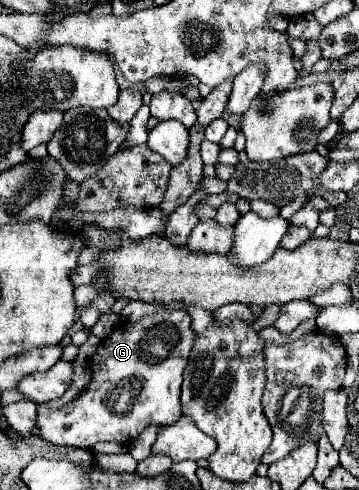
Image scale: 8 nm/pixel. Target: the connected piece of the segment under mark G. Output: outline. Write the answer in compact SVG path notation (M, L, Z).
M163 310L155 316L147 316L135 324L125 322L123 328L115 328L101 340L97 352L91 358L91 382L73 402L71 410L43 410L39 412L41 436L57 446L91 448L97 442L133 442L149 424L167 426L181 418L181 382L191 348L195 342L195 330L191 328L191 316L185 310Z

